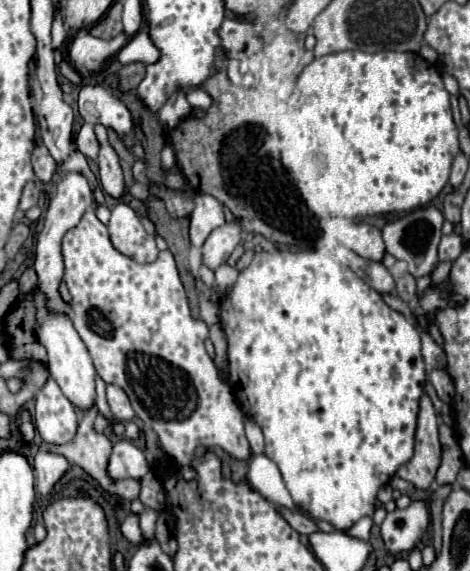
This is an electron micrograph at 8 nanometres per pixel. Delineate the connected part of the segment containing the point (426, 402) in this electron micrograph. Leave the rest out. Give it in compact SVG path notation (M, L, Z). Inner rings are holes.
M424 393L420 399L414 457L398 469L398 477L410 481L416 489L428 489L436 479L440 459L442 447L438 439L438 417L430 397Z

